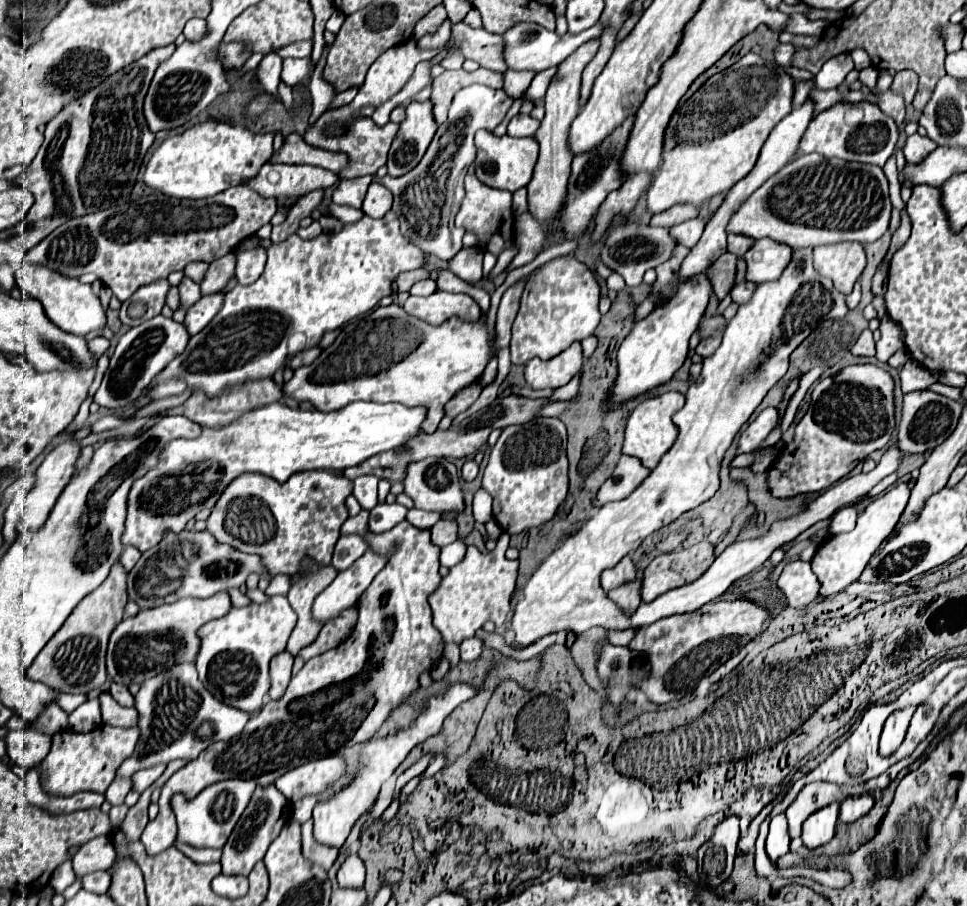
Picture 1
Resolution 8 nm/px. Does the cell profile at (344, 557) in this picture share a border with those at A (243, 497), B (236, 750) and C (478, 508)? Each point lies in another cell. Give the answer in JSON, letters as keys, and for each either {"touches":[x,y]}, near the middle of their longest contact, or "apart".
{"A":{"touches":[333,550]},"B":{"touches":[359,535]},"C":"apart"}

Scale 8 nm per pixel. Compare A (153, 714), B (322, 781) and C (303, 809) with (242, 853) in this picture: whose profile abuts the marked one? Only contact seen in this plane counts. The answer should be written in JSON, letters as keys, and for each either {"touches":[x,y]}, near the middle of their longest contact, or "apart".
{"A":"apart","B":{"touches":[281,793]},"C":{"touches":[289,809]}}

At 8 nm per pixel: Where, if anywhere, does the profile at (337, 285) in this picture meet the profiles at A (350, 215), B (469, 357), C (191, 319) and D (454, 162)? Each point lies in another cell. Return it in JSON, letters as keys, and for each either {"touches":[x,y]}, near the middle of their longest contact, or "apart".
{"A":{"touches":[356,221]},"B":{"touches":[361,316]},"C":{"touches":[212,318]},"D":{"touches":[406,236]}}

